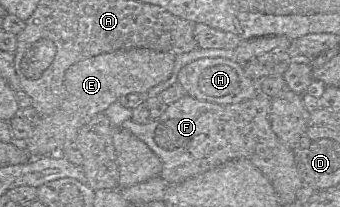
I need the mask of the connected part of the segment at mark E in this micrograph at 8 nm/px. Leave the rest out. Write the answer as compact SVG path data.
M133 48L104 53L89 57L71 65L64 75L65 96L61 105L50 115L41 116L33 126L30 135L21 142L31 157L49 156L55 151L62 151L67 143L76 139L79 129L94 116L103 113L112 103L128 94L143 94L154 86L168 80L172 74L175 62L172 53L159 52L147 48Z

